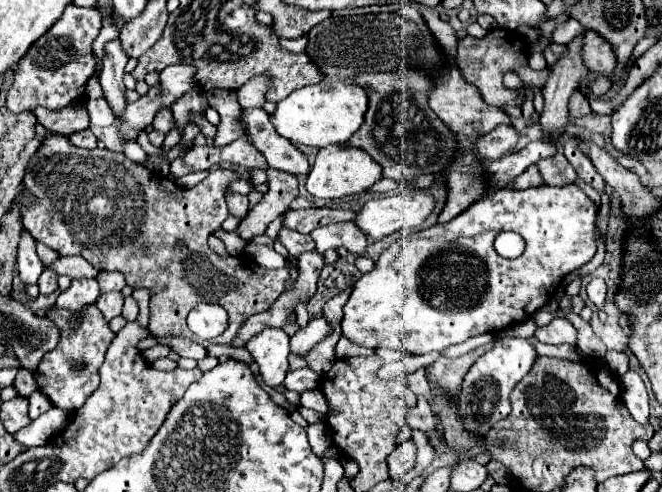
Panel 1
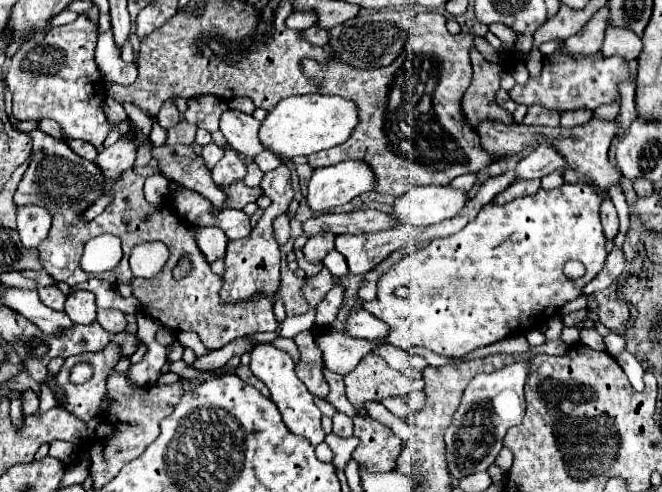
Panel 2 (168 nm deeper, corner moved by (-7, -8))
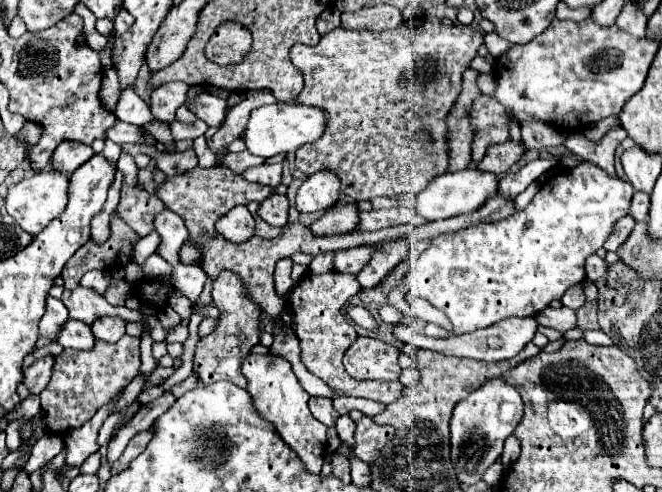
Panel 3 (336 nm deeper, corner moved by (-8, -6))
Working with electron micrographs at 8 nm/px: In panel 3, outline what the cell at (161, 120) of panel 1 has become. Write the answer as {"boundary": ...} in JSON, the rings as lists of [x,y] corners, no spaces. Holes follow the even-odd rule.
{"boundary":[[[173,82],[173,84],[163,84],[163,88],[157,88],[151,94],[151,112],[157,120],[161,122],[173,122],[175,120],[175,112],[181,104],[185,104],[187,100],[187,84],[181,82]]]}

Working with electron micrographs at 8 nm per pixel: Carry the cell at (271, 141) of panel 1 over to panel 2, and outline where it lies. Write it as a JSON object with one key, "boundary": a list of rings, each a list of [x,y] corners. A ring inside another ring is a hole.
{"boundary":[[[226,110],[220,116],[220,132],[224,134],[226,142],[248,158],[264,152],[264,146],[258,140],[258,128],[260,122],[254,116],[238,110]]]}

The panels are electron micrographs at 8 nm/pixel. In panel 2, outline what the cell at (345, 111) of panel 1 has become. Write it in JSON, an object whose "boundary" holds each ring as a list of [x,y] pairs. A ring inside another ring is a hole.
{"boundary":[[[306,94],[306,96],[290,96],[278,102],[272,110],[268,110],[266,118],[260,126],[260,142],[266,150],[274,152],[280,158],[294,156],[310,156],[318,150],[326,150],[346,142],[358,124],[356,106],[350,100],[340,96],[322,96],[322,94]]]}

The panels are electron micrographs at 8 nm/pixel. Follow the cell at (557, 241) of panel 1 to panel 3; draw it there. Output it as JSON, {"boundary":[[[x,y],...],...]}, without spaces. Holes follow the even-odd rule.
{"boundary":[[[581,162],[573,170],[565,170],[547,180],[547,184],[541,186],[535,198],[523,210],[517,210],[509,218],[499,222],[483,222],[479,226],[469,226],[465,230],[433,238],[429,248],[421,252],[421,256],[411,264],[411,268],[403,276],[403,282],[391,288],[387,300],[399,312],[403,312],[403,322],[407,326],[431,338],[461,336],[479,328],[487,328],[511,316],[537,316],[553,300],[561,300],[561,296],[571,286],[581,284],[587,278],[585,260],[605,244],[609,232],[613,230],[613,224],[629,212],[633,192],[635,190],[629,182],[609,178],[601,168],[589,162]],[[413,298],[425,298],[433,308],[441,310],[449,318],[451,330],[419,318],[411,306]]]}

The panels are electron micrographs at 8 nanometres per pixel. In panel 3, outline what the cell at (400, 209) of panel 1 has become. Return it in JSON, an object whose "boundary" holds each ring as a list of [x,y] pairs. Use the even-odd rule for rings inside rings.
{"boundary":[[[471,168],[461,170],[461,172],[449,172],[445,176],[437,176],[423,192],[417,194],[415,210],[427,222],[443,220],[443,218],[459,216],[459,214],[471,212],[473,208],[479,208],[489,196],[493,196],[493,192],[497,192],[497,178],[491,172],[471,170]]]}

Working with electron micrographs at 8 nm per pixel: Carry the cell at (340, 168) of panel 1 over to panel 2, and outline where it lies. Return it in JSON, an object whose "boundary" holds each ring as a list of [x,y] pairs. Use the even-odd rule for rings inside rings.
{"boundary":[[[344,160],[328,168],[314,170],[308,182],[306,202],[312,212],[326,212],[350,202],[362,192],[376,188],[374,172],[360,160]]]}

